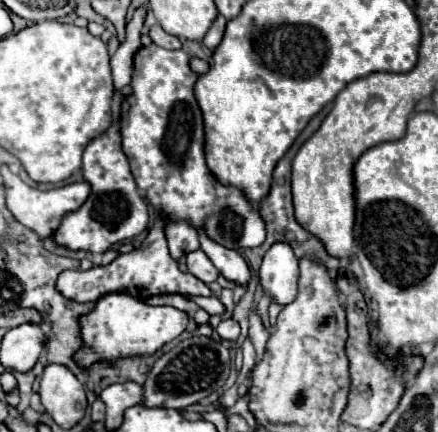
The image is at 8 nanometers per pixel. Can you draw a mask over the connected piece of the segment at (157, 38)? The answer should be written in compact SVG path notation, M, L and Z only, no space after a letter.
M155 24L155 26L151 26L151 30L149 30L149 36L151 36L151 40L155 42L155 44L159 44L159 46L163 46L163 48L181 48L181 42L179 42L179 38L175 38L175 36L171 36L171 34L167 34L159 24Z

